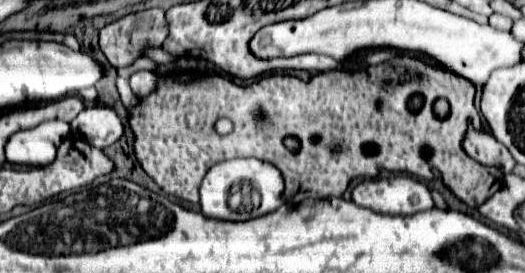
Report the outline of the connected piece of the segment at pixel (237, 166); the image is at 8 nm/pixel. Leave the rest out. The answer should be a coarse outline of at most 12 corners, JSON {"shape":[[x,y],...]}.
{"shape":[[263,160],[215,164],[201,212],[249,220],[283,204],[283,176]]}

